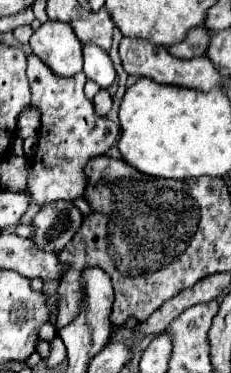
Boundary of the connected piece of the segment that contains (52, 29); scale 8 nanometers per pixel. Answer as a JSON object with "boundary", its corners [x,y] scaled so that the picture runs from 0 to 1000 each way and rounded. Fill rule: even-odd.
{"boundary":[[[203,54],[152,80],[126,123],[247,204],[307,209],[351,193],[351,113],[307,64]]]}

